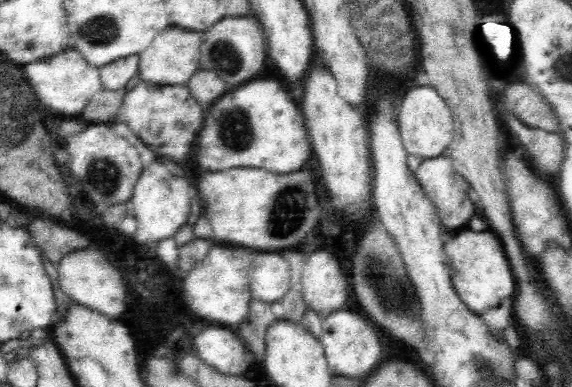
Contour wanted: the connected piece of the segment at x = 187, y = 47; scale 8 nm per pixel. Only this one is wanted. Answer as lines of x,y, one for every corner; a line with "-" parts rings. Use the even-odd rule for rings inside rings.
175,26
167,27
155,36
147,50
138,54
138,76
145,82
155,82
155,84
186,85
191,76
200,70
201,43
200,31
188,31

